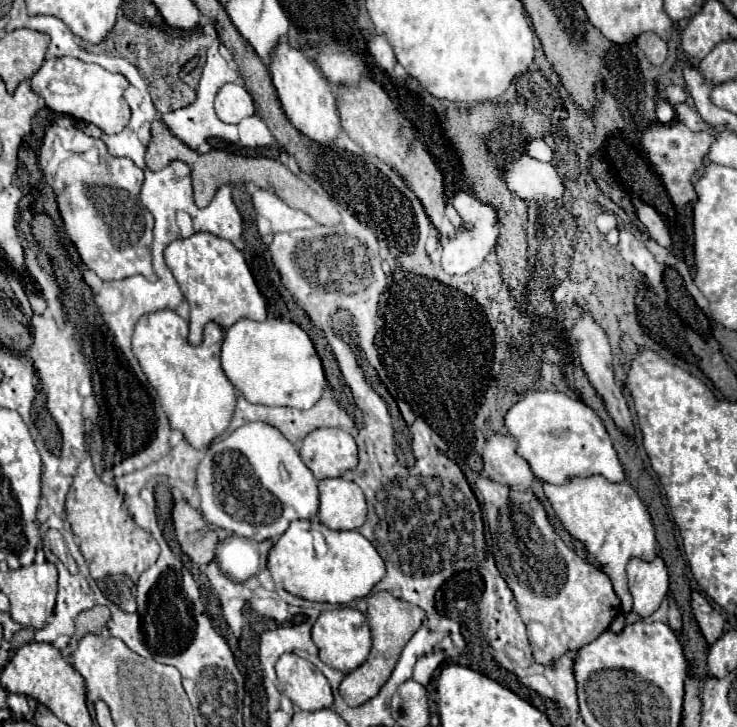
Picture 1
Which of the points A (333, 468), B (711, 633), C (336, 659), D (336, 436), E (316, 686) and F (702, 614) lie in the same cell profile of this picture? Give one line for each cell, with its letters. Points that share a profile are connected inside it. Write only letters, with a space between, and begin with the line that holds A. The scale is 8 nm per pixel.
A D
B F
C
E

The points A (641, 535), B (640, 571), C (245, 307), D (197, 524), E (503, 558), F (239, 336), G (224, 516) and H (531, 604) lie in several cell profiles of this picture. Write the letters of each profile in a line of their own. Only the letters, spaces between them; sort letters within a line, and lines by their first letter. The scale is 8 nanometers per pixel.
A
B
C
D
E H
F
G

